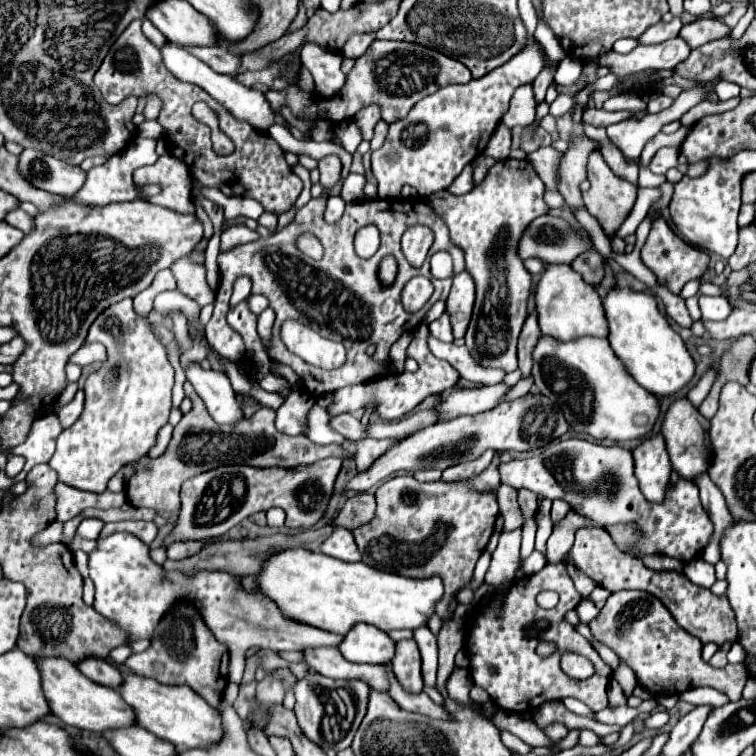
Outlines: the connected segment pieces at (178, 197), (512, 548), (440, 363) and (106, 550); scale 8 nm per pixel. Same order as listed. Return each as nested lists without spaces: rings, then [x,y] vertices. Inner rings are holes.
[[[170,154],[158,158],[158,162],[152,166],[138,168],[134,172],[134,180],[138,186],[158,184],[162,188],[160,194],[150,196],[148,202],[172,208],[176,212],[194,212],[194,204],[190,198],[188,168]]]
[[[520,528],[500,534],[498,548],[492,552],[492,562],[486,572],[488,584],[502,586],[514,582],[514,572],[520,562],[520,538],[522,538]]]
[[[422,322],[414,332],[412,332],[412,342],[407,349],[408,358],[416,358],[416,362],[420,364],[420,368],[416,372],[400,372],[400,374],[388,374],[384,378],[374,378],[368,382],[360,382],[360,384],[352,384],[346,388],[336,390],[332,396],[332,406],[328,406],[328,414],[330,416],[338,416],[344,412],[356,412],[356,410],[366,410],[368,406],[374,406],[374,412],[382,418],[382,420],[400,420],[402,416],[410,414],[424,398],[434,396],[444,392],[446,388],[452,388],[460,374],[458,370],[454,370],[446,360],[436,358],[430,350],[428,350],[428,324]]]
[[[118,532],[108,538],[98,538],[98,548],[90,554],[90,578],[96,584],[96,612],[102,614],[112,624],[116,624],[120,630],[124,630],[128,634],[128,642],[136,642],[142,638],[150,640],[156,626],[160,624],[160,618],[164,618],[168,610],[176,608],[182,600],[186,600],[204,618],[204,624],[208,626],[208,630],[212,630],[214,638],[228,648],[230,652],[228,672],[230,672],[230,680],[236,684],[240,684],[242,680],[244,654],[248,648],[270,648],[274,652],[284,652],[284,650],[306,650],[306,648],[340,644],[340,634],[328,634],[326,630],[316,630],[316,626],[308,626],[302,622],[292,622],[292,618],[284,618],[276,602],[260,594],[260,590],[246,590],[240,578],[236,578],[234,574],[228,574],[224,570],[198,570],[192,576],[184,576],[184,572],[164,570],[160,564],[156,564],[150,558],[150,548],[144,542],[140,542],[136,536],[126,532]]]

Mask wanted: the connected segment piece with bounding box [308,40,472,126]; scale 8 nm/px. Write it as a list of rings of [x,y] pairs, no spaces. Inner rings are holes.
[[[376,40],[370,44],[366,54],[356,58],[356,66],[346,76],[346,84],[342,86],[342,90],[328,100],[318,100],[308,110],[310,114],[308,122],[310,126],[314,126],[316,120],[324,118],[324,120],[330,120],[332,124],[338,124],[342,120],[354,118],[354,114],[362,106],[368,106],[370,102],[376,102],[382,106],[382,120],[396,122],[404,118],[404,114],[408,114],[416,102],[434,94],[438,88],[444,88],[448,84],[470,82],[470,80],[472,80],[472,74],[462,62],[440,54],[438,50],[424,48],[412,42]]]

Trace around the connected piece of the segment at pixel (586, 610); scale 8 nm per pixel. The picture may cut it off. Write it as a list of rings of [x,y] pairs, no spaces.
[[[582,600],[578,606],[576,606],[576,612],[578,612],[578,618],[582,624],[588,624],[596,614],[598,614],[598,608],[590,602],[590,600]]]

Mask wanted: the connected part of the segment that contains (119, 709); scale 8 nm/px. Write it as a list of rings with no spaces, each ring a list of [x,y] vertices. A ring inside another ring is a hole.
[[[40,658],[38,664],[42,670],[42,688],[44,688],[44,696],[50,704],[50,710],[54,716],[58,716],[68,726],[76,726],[80,730],[90,730],[90,732],[102,734],[106,730],[128,728],[128,726],[136,724],[136,714],[132,714],[132,706],[128,706],[120,698],[120,692],[94,684],[66,658],[44,658],[44,660]]]

